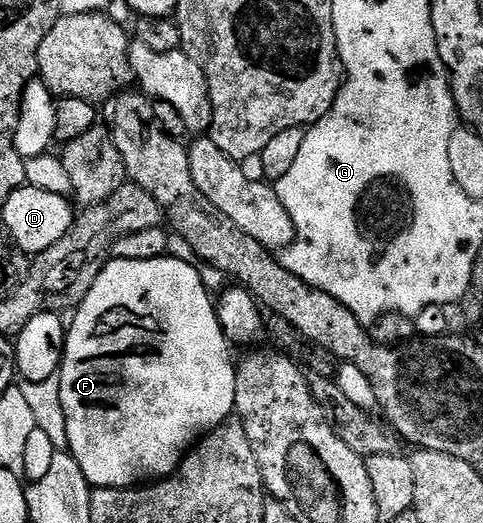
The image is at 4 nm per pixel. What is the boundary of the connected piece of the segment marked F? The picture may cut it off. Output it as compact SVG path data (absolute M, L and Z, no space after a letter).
M169 254L153 260L109 259L86 298L75 309L76 317L70 320L64 342L64 359L58 373L62 408L66 415L67 451L77 460L92 488L134 488L171 476L180 467L180 461L189 449L213 428L225 423L236 407L236 368L228 353L230 345L220 328L217 305L214 296L211 296L213 293L204 284L201 269L195 263L187 264L184 260L175 260L174 256Z

